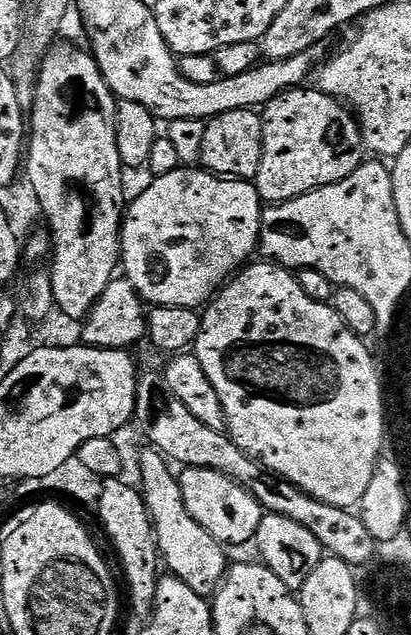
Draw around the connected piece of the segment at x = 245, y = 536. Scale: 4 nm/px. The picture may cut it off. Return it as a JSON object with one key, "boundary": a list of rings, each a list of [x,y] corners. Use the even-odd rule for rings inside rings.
{"boundary":[[[186,467],[180,472],[183,501],[187,505],[187,513],[211,533],[222,545],[229,543],[252,544],[257,538],[259,521],[263,514],[261,503],[243,485],[239,485],[231,477],[206,467]]]}

